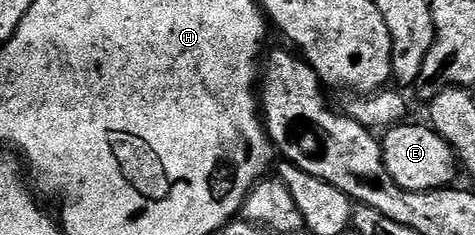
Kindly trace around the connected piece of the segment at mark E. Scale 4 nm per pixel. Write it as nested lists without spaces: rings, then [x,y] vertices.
[[[401,122],[389,127],[382,136],[384,165],[402,190],[411,192],[435,192],[449,187],[458,176],[458,161],[455,152],[430,126]]]

